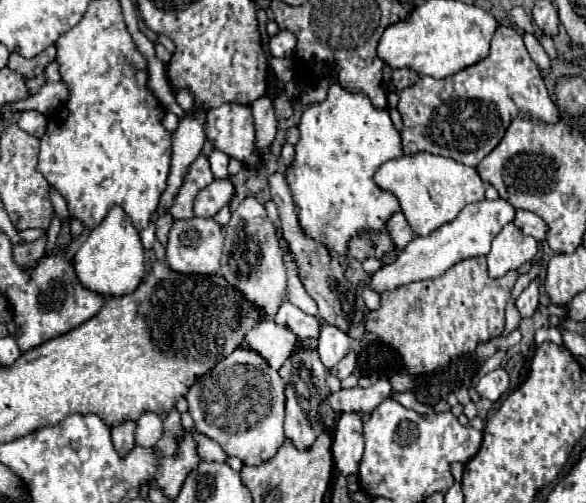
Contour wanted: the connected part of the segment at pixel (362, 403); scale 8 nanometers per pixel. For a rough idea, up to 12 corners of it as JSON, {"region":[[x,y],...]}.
{"region":[[380,379],[368,389],[340,389],[326,397],[336,413],[374,411],[392,387]]}

